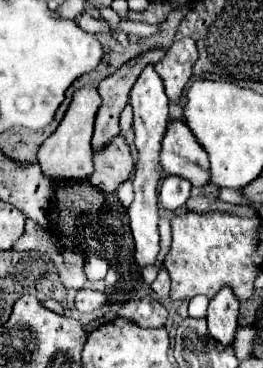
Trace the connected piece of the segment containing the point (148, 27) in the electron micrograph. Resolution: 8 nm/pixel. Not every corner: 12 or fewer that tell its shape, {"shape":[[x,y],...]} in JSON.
{"shape":[[120,22],[126,34],[154,36],[158,24],[146,22]]}

